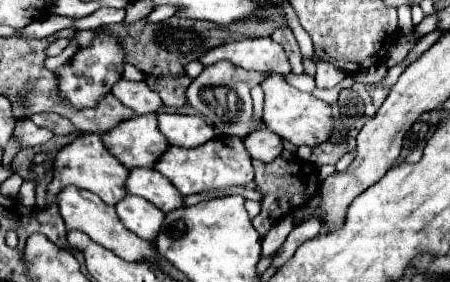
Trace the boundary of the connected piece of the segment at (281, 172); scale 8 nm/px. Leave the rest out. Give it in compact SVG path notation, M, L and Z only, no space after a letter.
M278 157L272 163L252 161L252 165L256 171L256 177L254 177L256 189L260 189L264 193L262 213L256 219L252 219L252 223L254 223L256 231L262 235L266 235L274 223L284 219L286 215L294 213L296 209L304 207L318 193L318 171L316 171L316 167L312 167L306 161L296 159L290 163L290 161L284 161L282 157Z

